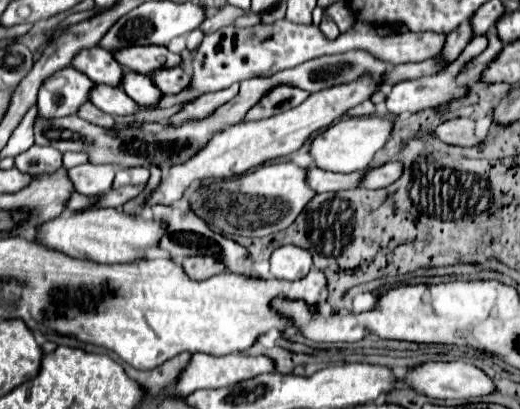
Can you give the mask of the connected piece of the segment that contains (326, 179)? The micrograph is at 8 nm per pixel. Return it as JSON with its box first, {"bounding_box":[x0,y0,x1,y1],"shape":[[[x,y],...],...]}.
{"bounding_box":[307,166,367,192],"shape":[[[317,166],[307,168],[307,182],[315,192],[335,192],[335,190],[349,190],[357,188],[363,180],[367,170],[357,170],[351,174],[335,174],[327,170],[319,170]]]}

